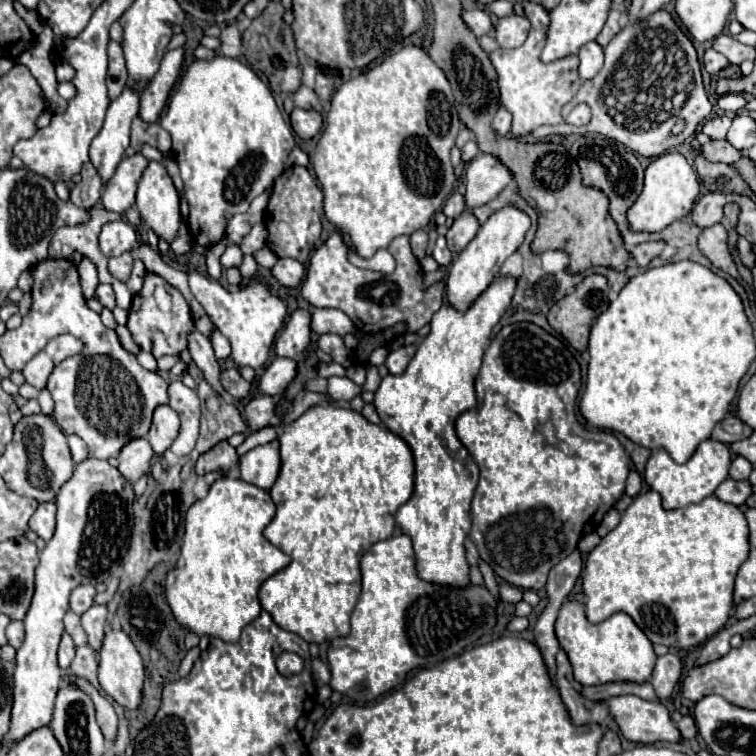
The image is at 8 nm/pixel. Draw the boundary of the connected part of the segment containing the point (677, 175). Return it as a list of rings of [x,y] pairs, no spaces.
[[[667,152],[657,156],[645,170],[643,192],[639,194],[635,204],[627,210],[629,228],[633,232],[661,232],[671,222],[681,220],[691,212],[699,192],[701,186],[697,182],[697,174],[681,154]]]

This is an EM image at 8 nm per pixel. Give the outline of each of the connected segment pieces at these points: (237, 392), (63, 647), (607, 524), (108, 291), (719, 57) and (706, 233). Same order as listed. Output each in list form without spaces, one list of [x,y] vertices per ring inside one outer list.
[[[235,367],[227,368],[221,373],[221,384],[223,388],[235,398],[243,398],[247,396],[251,384],[247,380],[241,378],[241,374],[235,370]]]
[[[65,632],[61,638],[61,644],[59,644],[59,666],[63,670],[67,670],[69,664],[73,662],[73,656],[75,656],[75,644],[73,644],[73,638]]]
[[[611,508],[607,514],[605,514],[605,518],[603,518],[603,522],[599,524],[599,528],[597,528],[597,534],[603,538],[605,534],[609,534],[617,524],[619,524],[619,520],[621,520],[621,514],[615,510],[615,508]]]
[[[99,284],[97,292],[95,292],[95,298],[109,310],[115,308],[115,292],[113,292],[113,286],[111,284]]]
[[[709,48],[707,52],[705,52],[705,56],[703,56],[703,66],[705,66],[705,70],[711,74],[711,76],[715,76],[721,68],[725,68],[729,62],[727,62],[727,58],[723,56],[723,54],[719,54],[719,52],[715,52],[713,48]]]
[[[713,224],[713,226],[709,226],[701,232],[699,250],[705,258],[709,258],[709,262],[715,268],[719,268],[719,270],[723,270],[729,276],[739,280],[735,262],[733,262],[729,250],[727,250],[727,230],[725,230],[723,224]]]

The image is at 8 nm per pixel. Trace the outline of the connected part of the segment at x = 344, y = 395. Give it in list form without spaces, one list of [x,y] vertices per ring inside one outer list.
[[[331,376],[327,380],[327,392],[333,400],[351,400],[357,394],[361,394],[361,386],[357,386],[355,382],[351,382],[347,376]]]

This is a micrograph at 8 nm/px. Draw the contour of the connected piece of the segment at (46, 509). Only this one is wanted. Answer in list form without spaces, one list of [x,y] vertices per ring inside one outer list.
[[[43,502],[29,520],[29,528],[43,540],[51,540],[55,532],[55,502]]]

